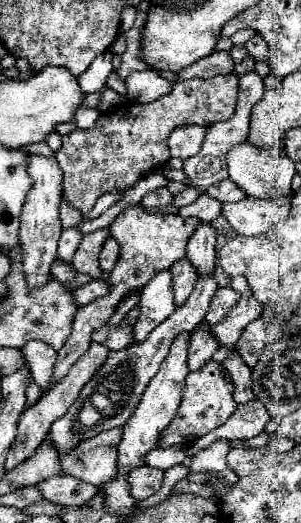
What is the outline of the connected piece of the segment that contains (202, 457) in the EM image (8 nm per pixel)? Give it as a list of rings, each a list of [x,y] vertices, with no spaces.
[[[217,439],[217,441],[213,441],[209,447],[205,447],[205,449],[201,449],[195,457],[193,457],[193,461],[191,461],[191,471],[201,471],[201,469],[205,469],[205,471],[215,471],[215,473],[219,473],[219,475],[223,475],[225,477],[225,483],[221,483],[221,481],[211,481],[211,485],[215,487],[215,493],[217,495],[221,495],[221,489],[225,489],[225,485],[233,485],[239,477],[227,467],[227,463],[225,463],[225,457],[227,457],[227,453],[229,453],[229,449],[231,449],[231,445],[229,445],[229,441],[227,439]]]

